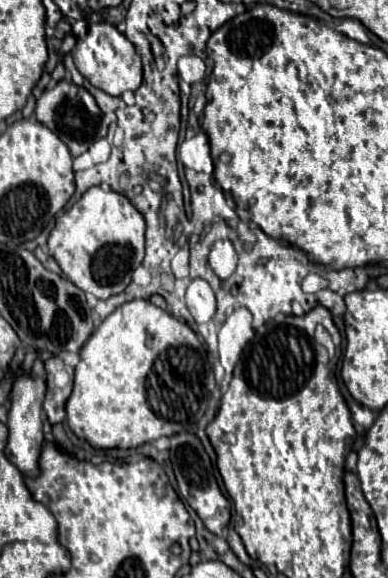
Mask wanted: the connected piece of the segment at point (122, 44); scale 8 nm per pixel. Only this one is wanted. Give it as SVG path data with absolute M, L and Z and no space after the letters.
M98 22L88 26L88 36L78 40L71 52L80 74L96 88L104 90L110 96L122 96L126 90L138 90L142 84L142 60L134 44L116 30L116 26Z

